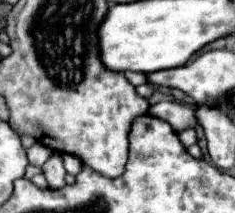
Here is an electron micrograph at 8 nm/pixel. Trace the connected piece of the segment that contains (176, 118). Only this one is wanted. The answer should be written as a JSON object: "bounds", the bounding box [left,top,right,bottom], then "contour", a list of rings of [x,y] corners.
{"bounds":[148,101,196,133],"contour":[[[162,101],[162,103],[150,105],[148,113],[150,113],[152,117],[160,117],[160,119],[168,121],[176,133],[180,133],[180,131],[184,131],[184,129],[196,125],[194,109],[192,109],[190,105],[184,105],[184,103]]]}

